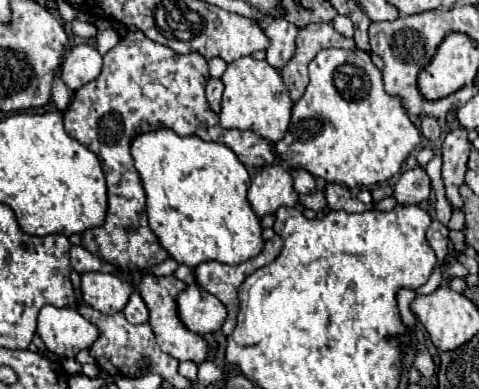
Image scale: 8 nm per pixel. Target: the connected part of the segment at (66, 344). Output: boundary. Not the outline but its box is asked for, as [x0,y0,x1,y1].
[38,306,100,358]

